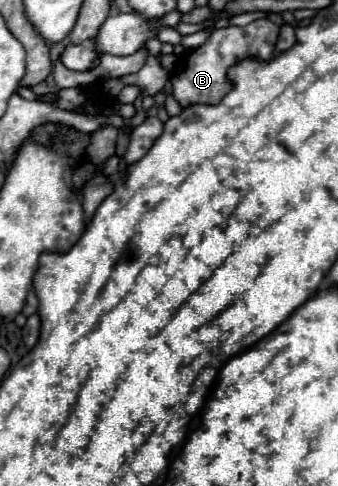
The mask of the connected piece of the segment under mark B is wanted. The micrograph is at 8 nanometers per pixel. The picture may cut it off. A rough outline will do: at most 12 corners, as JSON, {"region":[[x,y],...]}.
{"region":[[270,20],[214,30],[172,76],[182,108],[218,104],[228,70],[268,62],[280,28]]}

